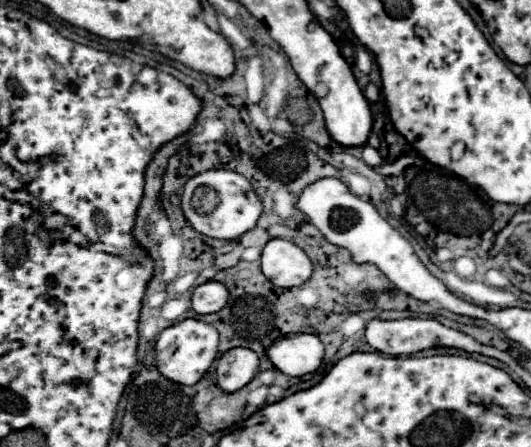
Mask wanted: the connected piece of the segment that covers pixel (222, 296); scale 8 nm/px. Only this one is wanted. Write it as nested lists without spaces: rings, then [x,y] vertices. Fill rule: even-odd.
[[[208,281],[208,283],[198,285],[192,291],[192,299],[190,299],[192,309],[198,315],[216,313],[226,305],[226,301],[228,301],[228,289],[218,281]]]

